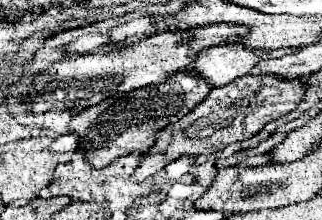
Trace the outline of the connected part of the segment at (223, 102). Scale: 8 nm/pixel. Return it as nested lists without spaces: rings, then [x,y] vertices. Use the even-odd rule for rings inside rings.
[[[276,74],[268,76],[246,76],[238,78],[238,82],[230,82],[230,86],[214,88],[206,102],[198,104],[190,114],[180,118],[176,124],[158,132],[158,142],[148,150],[142,164],[132,174],[132,180],[142,182],[148,176],[162,170],[166,164],[182,158],[182,156],[198,156],[198,154],[214,154],[224,150],[228,144],[248,140],[256,136],[268,122],[274,122],[286,114],[290,114],[306,96],[306,82],[300,78],[282,78]]]

